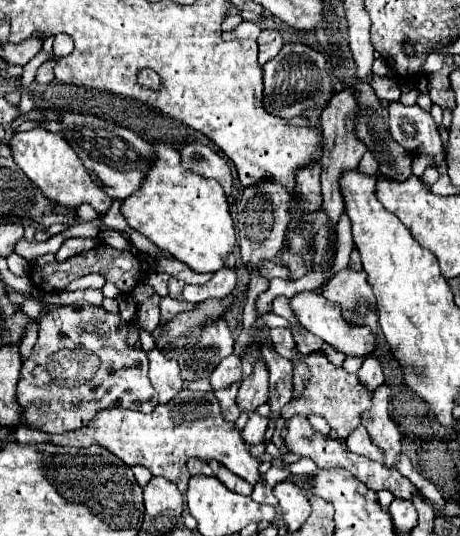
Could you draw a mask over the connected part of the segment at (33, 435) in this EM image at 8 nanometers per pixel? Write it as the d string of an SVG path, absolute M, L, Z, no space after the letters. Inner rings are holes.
M191 389L179 391L179 395L171 399L171 403L157 405L155 411L149 415L143 415L139 411L129 411L129 409L103 409L81 429L63 433L63 435L49 435L39 429L29 429L27 425L21 425L19 443L53 443L53 445L71 445L71 447L99 445L111 451L113 455L117 455L129 467L143 465L153 475L161 475L173 481L181 493L187 491L189 473L185 463L189 457L197 457L203 461L217 459L229 471L247 479L253 485L259 479L259 465L261 465L259 459L253 459L249 455L249 449L243 443L235 425L227 423L221 417L219 403L213 397L213 393L191 391ZM179 419L189 419L189 421L179 423Z

